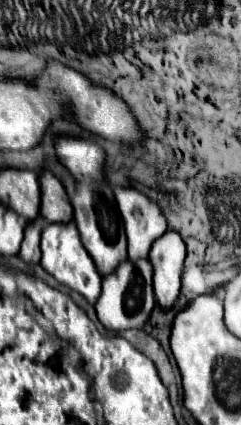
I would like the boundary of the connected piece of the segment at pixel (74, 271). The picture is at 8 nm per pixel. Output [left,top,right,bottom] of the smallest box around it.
[40,222,102,304]

